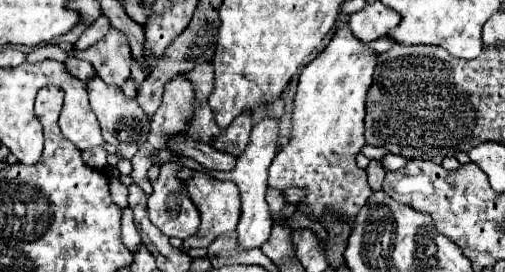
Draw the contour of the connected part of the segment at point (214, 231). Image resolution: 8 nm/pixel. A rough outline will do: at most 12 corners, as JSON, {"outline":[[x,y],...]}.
{"outline":[[207,171],[187,181],[201,213],[197,235],[181,249],[209,247],[235,231],[241,215],[233,181]]}

